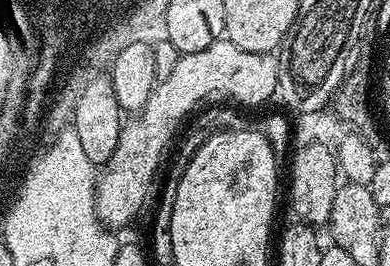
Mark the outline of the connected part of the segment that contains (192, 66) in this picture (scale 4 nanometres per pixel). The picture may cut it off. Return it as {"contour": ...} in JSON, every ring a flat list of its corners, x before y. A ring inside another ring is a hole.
{"contour":[[217,39,202,51,180,56,178,63,174,63,174,71,157,80,150,99,146,99,146,107,129,120,132,121,129,125,127,122,121,128,114,155,110,155,108,162,99,170,96,213,101,221,109,227,117,227,130,224,139,215,152,189,156,172,158,177,174,138,181,132,180,124,207,97,216,101,237,101,240,105,264,105,272,96,277,96,279,70,280,62,273,54,242,51,242,47,227,39]]}

